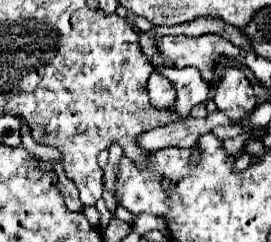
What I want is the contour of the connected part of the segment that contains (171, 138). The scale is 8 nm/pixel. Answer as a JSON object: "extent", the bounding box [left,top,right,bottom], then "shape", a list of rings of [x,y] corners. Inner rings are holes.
{"extent":[139,110,235,152],"shape":[[[215,110],[207,118],[189,118],[187,122],[175,122],[151,132],[145,132],[139,136],[139,144],[151,152],[157,152],[159,148],[169,148],[169,146],[183,146],[191,148],[197,144],[199,136],[211,132],[215,126],[231,126],[235,122],[227,120],[223,112]]]}

